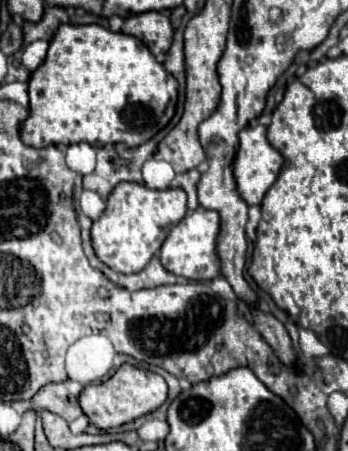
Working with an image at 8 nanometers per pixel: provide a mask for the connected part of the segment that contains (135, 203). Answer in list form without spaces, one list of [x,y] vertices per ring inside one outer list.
[[[138,183],[116,185],[108,197],[106,211],[92,225],[92,245],[96,257],[118,273],[128,275],[142,271],[186,211],[186,193],[182,193],[182,189],[154,191]]]

